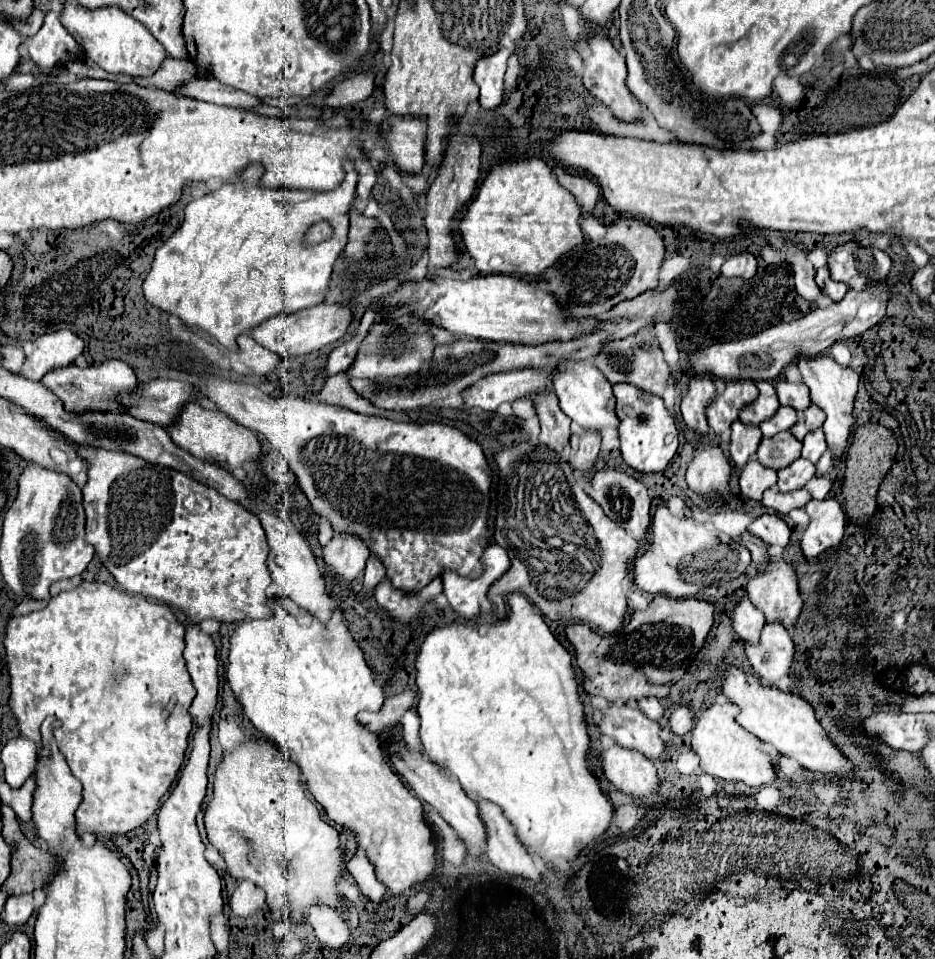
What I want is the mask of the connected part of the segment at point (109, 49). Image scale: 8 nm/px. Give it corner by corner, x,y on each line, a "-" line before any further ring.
65,3
61,13
65,29
83,45
85,55
93,59
99,67
103,67
107,73
129,75
129,77
151,77
167,59
165,47
159,45
155,37
151,37
151,31
115,5
87,11
85,7
75,7
73,3

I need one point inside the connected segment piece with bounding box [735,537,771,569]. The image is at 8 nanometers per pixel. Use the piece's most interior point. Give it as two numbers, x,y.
758,550

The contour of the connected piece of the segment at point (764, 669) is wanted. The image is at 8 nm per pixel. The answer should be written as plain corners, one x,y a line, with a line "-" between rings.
767,623
759,645
745,643
745,653
763,683
775,687
779,681
791,679
795,643
783,625

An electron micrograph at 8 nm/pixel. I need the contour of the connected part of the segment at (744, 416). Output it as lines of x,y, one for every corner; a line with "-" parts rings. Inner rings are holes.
757,381
757,387
759,387
757,401
753,401
749,407
745,407
739,413
739,419
745,425
755,425
755,427
759,427
763,421
773,417
781,407
779,399
775,397
775,387
771,381

